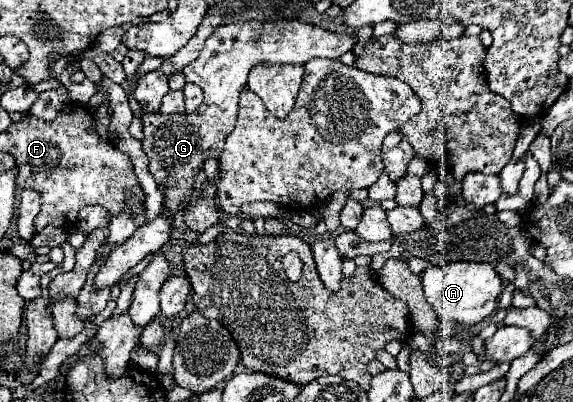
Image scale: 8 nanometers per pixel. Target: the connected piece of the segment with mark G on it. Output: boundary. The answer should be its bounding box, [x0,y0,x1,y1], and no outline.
[96,20,358,286]

